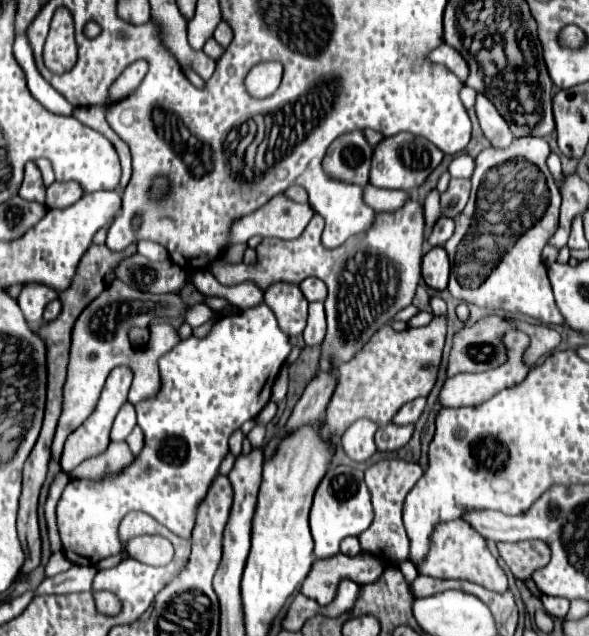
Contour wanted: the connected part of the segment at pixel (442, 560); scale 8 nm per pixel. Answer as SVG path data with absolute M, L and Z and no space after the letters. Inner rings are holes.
M462 519L436 525L436 531L432 531L432 547L424 557L424 563L420 563L418 573L428 577L438 577L438 579L466 579L496 593L508 591L506 573L502 571L498 561L490 555L486 547L486 539Z

